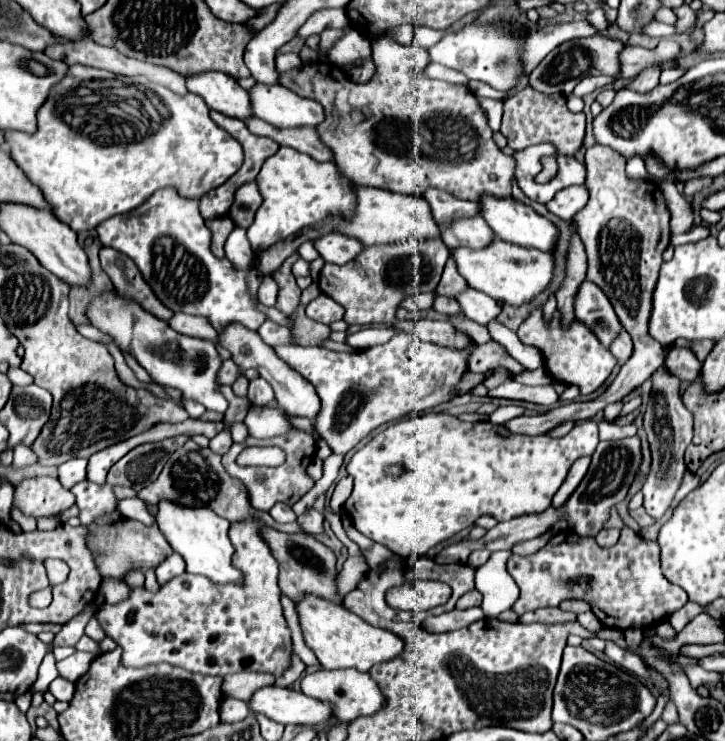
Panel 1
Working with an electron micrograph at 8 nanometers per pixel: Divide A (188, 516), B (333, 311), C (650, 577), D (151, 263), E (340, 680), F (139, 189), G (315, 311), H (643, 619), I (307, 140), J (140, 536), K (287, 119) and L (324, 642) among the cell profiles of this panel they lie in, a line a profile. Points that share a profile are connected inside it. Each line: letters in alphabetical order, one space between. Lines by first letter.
A
B G
C H
D
E
F
I
J
K
L

